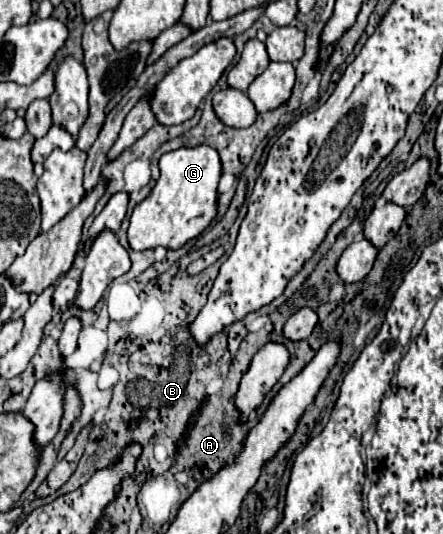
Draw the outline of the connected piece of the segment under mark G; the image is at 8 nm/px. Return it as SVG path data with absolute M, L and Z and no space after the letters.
M208 145L182 147L182 149L176 149L176 151L164 153L160 157L160 179L152 187L150 195L142 203L138 203L134 207L134 211L132 211L130 227L128 227L128 243L130 243L130 247L136 249L136 251L156 249L158 245L162 245L166 249L180 249L190 239L198 237L212 223L212 219L216 217L216 199L218 199L216 189L218 189L220 175L222 175L220 157Z

